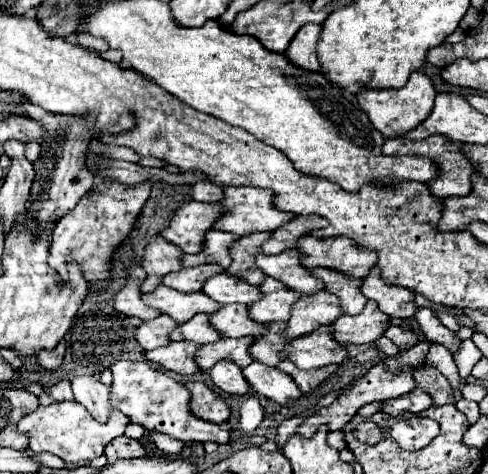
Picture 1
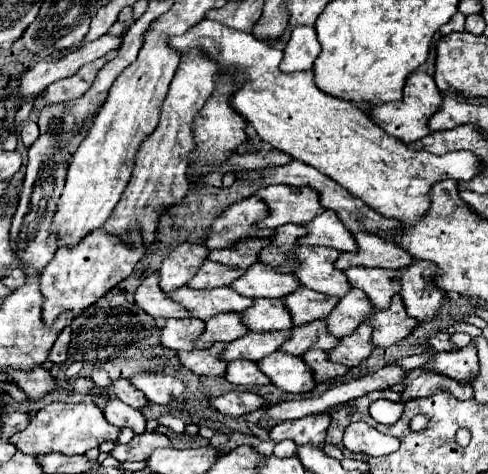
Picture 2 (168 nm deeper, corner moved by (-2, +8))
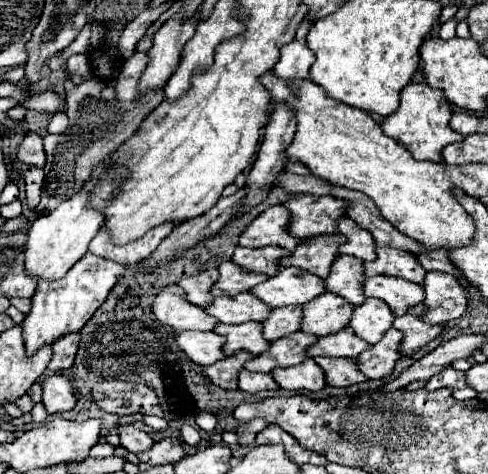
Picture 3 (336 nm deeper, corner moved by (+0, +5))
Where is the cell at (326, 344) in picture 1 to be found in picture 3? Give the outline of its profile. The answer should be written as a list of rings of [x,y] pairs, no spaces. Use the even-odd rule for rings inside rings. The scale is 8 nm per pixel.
[[[389,329],[379,343],[371,345],[367,351],[363,351],[363,355],[357,357],[359,369],[363,369],[363,373],[369,379],[389,377],[393,373],[395,363],[401,359],[401,351],[399,351],[401,341],[403,341],[403,333],[397,329]]]

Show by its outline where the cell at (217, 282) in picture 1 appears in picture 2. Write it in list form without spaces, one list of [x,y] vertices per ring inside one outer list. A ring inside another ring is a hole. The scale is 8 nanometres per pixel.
[[[257,262],[251,264],[241,278],[231,282],[229,288],[249,298],[283,298],[287,292],[295,292],[299,288],[299,280],[293,274],[279,274]]]

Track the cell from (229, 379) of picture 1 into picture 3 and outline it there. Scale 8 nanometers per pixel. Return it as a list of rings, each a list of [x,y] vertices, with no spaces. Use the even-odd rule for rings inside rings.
[[[243,369],[239,375],[239,389],[249,391],[249,393],[259,393],[265,389],[279,389],[279,385],[275,383],[275,379],[271,375],[253,373],[253,371]]]

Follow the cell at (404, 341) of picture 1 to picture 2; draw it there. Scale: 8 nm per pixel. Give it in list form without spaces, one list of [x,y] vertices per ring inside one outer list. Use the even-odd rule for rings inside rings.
[[[437,332],[437,334],[433,334],[433,338],[427,338],[427,342],[437,350],[437,352],[447,352],[447,350],[451,350],[453,348],[453,344],[449,342],[449,334],[441,334],[441,332]]]

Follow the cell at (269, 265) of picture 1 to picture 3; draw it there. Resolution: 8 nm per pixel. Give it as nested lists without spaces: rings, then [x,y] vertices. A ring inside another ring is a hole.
[[[341,255],[339,259],[335,259],[331,267],[331,275],[325,279],[325,283],[327,283],[327,291],[341,295],[353,305],[361,305],[367,301],[363,291],[363,283],[365,283],[363,261],[351,255]]]

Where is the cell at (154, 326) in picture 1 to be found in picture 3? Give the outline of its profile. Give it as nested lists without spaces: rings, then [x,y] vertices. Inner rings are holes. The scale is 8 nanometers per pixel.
[[[183,331],[177,337],[179,349],[185,351],[191,361],[195,361],[197,365],[203,365],[203,367],[227,357],[223,353],[225,341],[227,339],[223,339],[221,335],[217,335],[213,331],[211,333],[209,331]]]

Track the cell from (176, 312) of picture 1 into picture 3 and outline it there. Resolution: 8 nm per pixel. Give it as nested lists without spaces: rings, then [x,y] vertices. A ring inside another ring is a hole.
[[[241,293],[239,297],[219,295],[215,297],[213,305],[207,307],[209,315],[213,315],[221,323],[245,323],[245,321],[259,321],[269,317],[271,307],[257,299],[253,293]]]

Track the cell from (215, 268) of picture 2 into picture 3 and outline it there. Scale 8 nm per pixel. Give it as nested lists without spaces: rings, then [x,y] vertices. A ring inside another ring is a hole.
[[[233,261],[221,263],[219,273],[221,273],[221,277],[219,277],[217,285],[215,285],[217,295],[239,295],[239,293],[251,291],[255,285],[259,285],[259,283],[263,283],[267,279],[267,275],[243,271]]]

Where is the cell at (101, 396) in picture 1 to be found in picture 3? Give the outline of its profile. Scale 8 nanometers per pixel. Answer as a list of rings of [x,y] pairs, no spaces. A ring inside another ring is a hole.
[[[121,425],[119,427],[119,437],[121,437],[121,445],[129,451],[129,453],[143,453],[143,451],[147,451],[147,449],[151,449],[153,447],[153,439],[147,435],[147,433],[143,433],[143,431],[139,431],[139,429],[135,429],[133,425]]]

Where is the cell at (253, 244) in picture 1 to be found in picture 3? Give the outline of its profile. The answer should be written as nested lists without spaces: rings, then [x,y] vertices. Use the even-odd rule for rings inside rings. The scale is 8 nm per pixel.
[[[325,235],[319,239],[309,239],[307,243],[301,243],[291,257],[281,259],[281,265],[299,267],[319,277],[327,277],[333,261],[341,255],[339,247],[343,243],[347,243],[345,235]]]

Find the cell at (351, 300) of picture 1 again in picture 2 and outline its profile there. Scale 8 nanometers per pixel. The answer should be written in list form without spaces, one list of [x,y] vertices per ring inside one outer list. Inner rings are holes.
[[[353,266],[343,270],[349,284],[367,294],[373,308],[389,308],[391,298],[399,292],[399,272],[383,268],[361,268]]]

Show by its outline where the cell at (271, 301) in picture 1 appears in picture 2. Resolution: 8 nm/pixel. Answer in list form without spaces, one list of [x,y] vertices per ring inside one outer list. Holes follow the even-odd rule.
[[[301,286],[295,292],[281,298],[281,302],[289,310],[295,324],[305,324],[317,318],[325,318],[333,310],[333,304],[337,304],[337,298]]]

